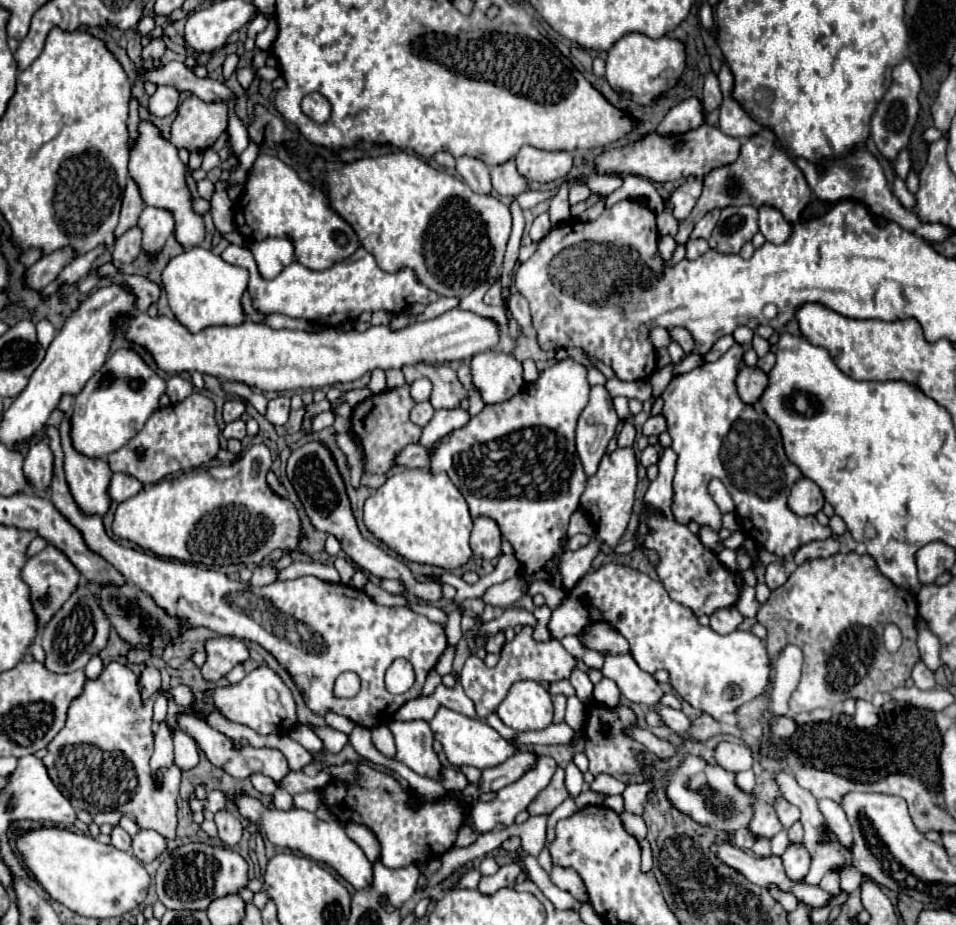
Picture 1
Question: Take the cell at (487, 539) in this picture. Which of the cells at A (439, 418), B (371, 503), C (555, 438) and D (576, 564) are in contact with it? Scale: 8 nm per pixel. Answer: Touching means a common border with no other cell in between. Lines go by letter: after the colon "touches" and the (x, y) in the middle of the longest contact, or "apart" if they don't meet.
A: apart
B: touches (470, 536)
C: touches (494, 521)
D: apart

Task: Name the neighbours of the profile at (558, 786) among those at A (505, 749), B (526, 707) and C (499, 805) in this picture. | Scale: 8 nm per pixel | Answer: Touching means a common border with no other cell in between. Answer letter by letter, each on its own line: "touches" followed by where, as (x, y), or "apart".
A: apart
B: apart
C: touches (543, 789)

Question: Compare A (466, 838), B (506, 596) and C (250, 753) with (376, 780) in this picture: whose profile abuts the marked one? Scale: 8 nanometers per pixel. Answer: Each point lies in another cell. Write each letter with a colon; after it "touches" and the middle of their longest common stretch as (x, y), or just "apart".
A: touches (456, 834)
B: apart
C: apart

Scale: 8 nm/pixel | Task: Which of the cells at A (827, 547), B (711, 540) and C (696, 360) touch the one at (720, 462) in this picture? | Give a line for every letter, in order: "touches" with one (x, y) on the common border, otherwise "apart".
A: touches (812, 540)
B: touches (709, 526)
C: touches (689, 370)

